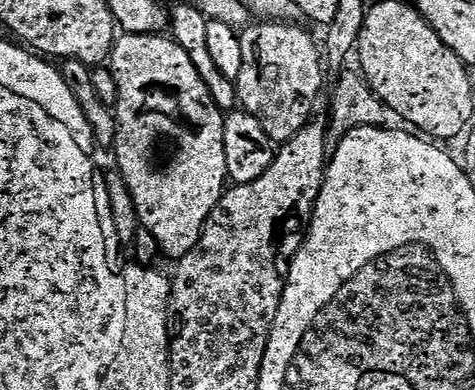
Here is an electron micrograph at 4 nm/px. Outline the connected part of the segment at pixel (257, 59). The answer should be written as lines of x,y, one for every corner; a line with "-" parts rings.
254,23
241,30
243,70
236,80
241,108
256,119
276,143
285,143
309,125
322,93
322,57
314,37
298,23

